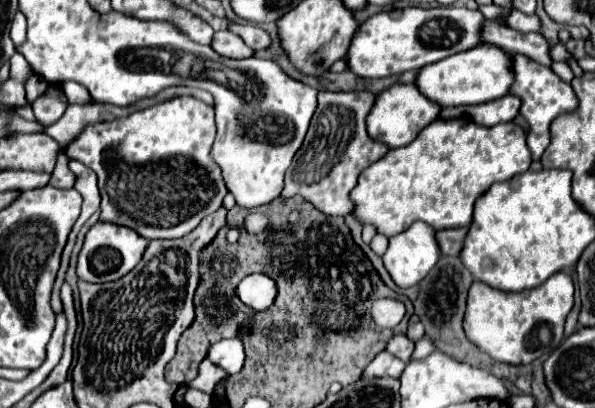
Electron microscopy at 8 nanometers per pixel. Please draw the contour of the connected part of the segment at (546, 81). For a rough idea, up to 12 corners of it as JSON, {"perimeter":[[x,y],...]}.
{"perimeter":[[514,54],[510,94],[522,100],[534,160],[550,122],[576,110],[576,94],[552,68]]}

